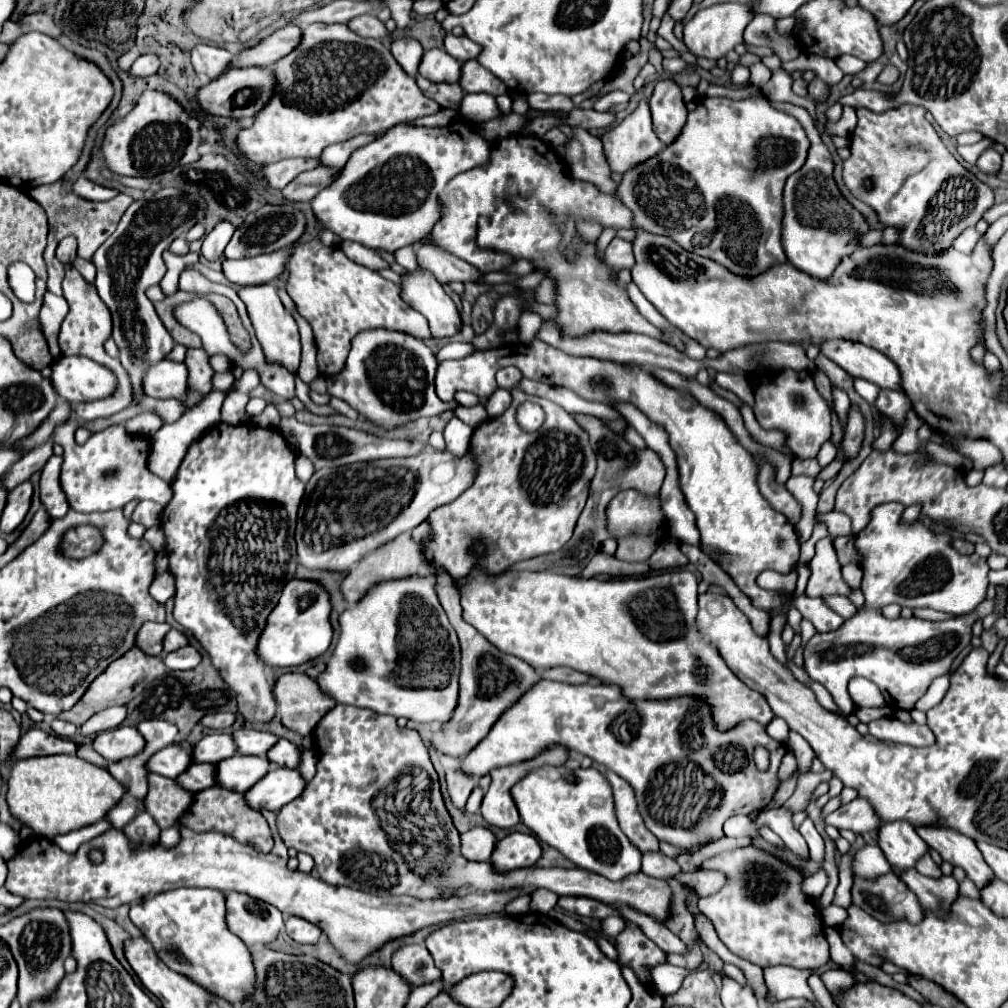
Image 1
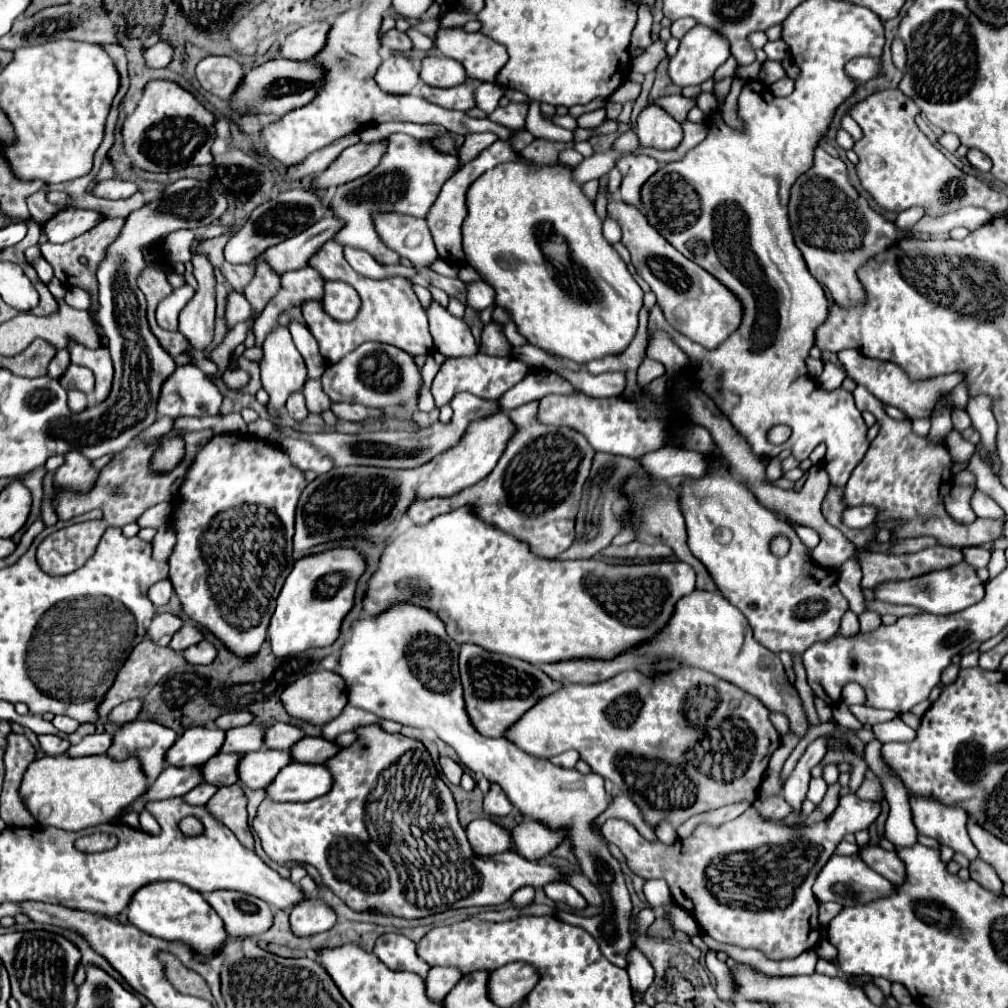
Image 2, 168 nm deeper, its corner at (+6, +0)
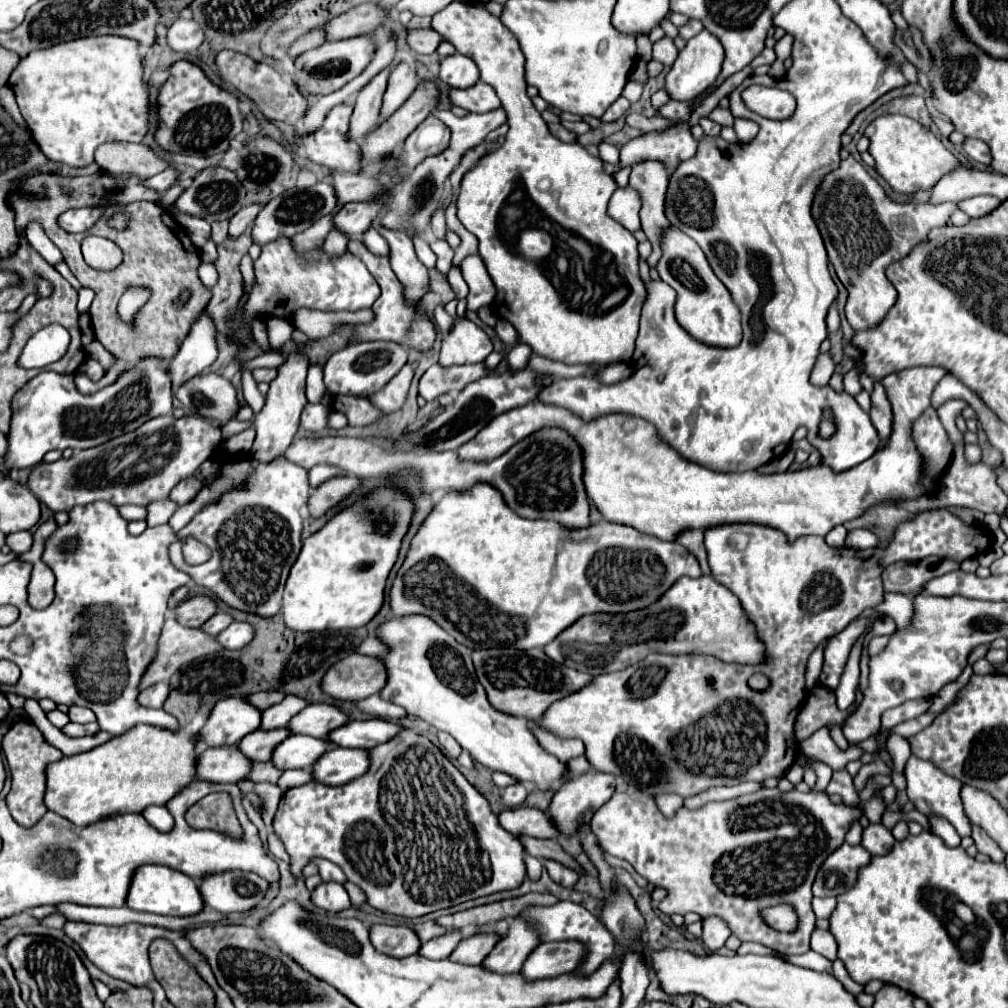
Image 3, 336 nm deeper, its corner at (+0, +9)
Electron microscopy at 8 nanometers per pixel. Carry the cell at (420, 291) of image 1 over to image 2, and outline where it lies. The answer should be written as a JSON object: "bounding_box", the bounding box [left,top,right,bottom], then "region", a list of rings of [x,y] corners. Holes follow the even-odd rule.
{"bounding_box":[427,301,479,357],"region":[[[437,301],[427,309],[431,335],[435,341],[435,349],[445,357],[471,357],[479,353],[479,345],[475,343],[467,323],[463,319],[453,317],[447,309],[443,309]]]}

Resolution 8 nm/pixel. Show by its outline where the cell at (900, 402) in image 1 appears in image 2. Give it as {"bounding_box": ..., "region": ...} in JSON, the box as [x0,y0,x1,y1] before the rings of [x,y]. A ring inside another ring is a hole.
{"bounding_box":[845,385,1005,547],"region":[[[857,385],[853,391],[855,405],[859,411],[871,411],[881,431],[871,441],[869,451],[865,453],[863,461],[853,469],[847,485],[845,485],[845,503],[849,507],[855,505],[873,505],[879,509],[879,521],[885,519],[899,519],[903,525],[899,525],[893,531],[893,537],[919,537],[919,535],[931,535],[937,539],[939,545],[945,547],[977,547],[977,545],[989,545],[993,539],[1001,537],[1001,529],[1005,521],[981,521],[977,519],[971,525],[955,523],[943,505],[943,497],[949,493],[949,481],[951,481],[951,457],[945,445],[931,443],[929,437],[919,437],[911,431],[911,421],[895,421],[885,415],[883,403],[875,399],[863,385]]]}

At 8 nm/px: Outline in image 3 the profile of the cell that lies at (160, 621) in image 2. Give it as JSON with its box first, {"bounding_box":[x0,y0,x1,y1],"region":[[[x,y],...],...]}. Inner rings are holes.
{"bounding_box":[175,596,217,628],"region":[[[193,596],[185,602],[181,602],[175,608],[175,616],[179,624],[185,624],[189,628],[199,628],[205,620],[209,620],[217,612],[217,606],[207,596]]]}

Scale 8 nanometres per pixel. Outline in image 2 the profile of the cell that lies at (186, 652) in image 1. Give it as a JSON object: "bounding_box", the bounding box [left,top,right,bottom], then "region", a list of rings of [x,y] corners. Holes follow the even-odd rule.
{"bounding_box":[183,641,217,665],"region":[[[201,641],[197,645],[191,645],[191,649],[185,649],[183,655],[187,657],[189,663],[207,665],[217,657],[217,647],[211,641]]]}

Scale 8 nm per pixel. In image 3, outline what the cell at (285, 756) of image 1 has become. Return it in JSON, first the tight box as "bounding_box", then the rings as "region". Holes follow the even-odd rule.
{"bounding_box":[327,720,399,748],"region":[[[365,720],[365,722],[347,722],[341,728],[329,732],[327,740],[341,748],[373,748],[391,740],[399,732],[397,724],[385,720]]]}

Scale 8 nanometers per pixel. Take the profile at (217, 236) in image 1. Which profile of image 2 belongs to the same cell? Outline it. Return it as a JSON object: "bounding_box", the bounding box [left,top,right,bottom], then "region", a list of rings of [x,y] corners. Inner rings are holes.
{"bounding_box":[175,255,215,365],"region":[[[205,255],[191,259],[193,275],[199,281],[195,297],[185,305],[179,315],[179,333],[189,341],[189,349],[183,351],[175,363],[191,365],[193,353],[205,353],[215,335],[215,277],[213,267]]]}

